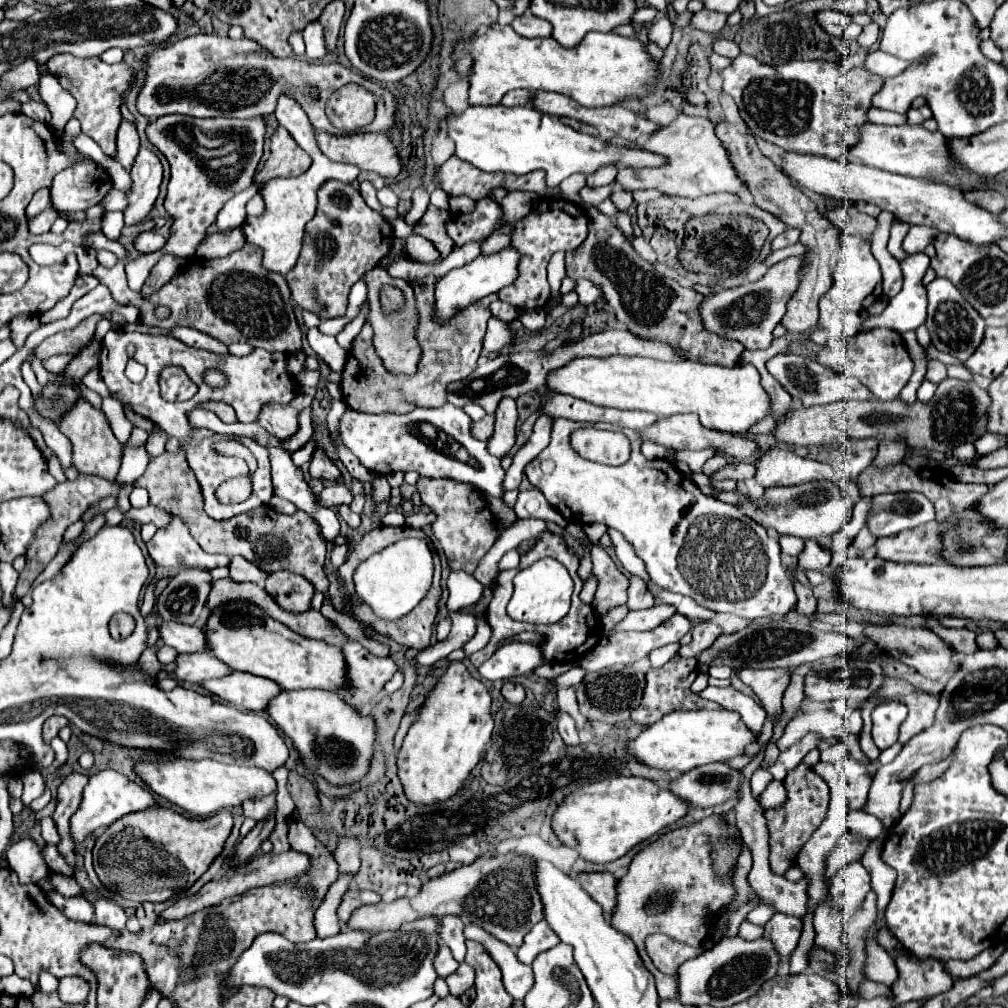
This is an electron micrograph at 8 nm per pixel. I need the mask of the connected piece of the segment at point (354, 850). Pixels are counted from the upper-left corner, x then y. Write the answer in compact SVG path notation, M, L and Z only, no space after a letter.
M338 838L340 844L334 852L334 858L338 862L338 872L340 874L354 874L360 866L358 866L358 860L356 856L360 854L360 846L356 842L352 842L350 838Z

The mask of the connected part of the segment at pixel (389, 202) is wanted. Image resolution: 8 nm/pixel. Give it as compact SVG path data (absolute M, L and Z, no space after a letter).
M386 186L377 192L377 198L382 205L387 207L396 207L398 205L398 197L394 191Z

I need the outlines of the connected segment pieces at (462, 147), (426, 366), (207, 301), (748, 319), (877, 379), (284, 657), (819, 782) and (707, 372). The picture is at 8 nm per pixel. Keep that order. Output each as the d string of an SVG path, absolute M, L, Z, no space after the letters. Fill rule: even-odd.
M468 106L462 114L446 116L448 138L456 144L456 158L474 164L484 172L512 172L528 174L532 170L546 172L546 186L556 188L564 178L574 172L592 174L604 164L654 168L664 164L664 158L644 150L606 146L604 140L576 132L564 126L560 120L540 114L530 106Z
M426 276L418 282L412 282L414 296L416 296L416 308L418 308L418 326L416 326L416 340L422 348L418 372L416 374L394 374L384 368L384 362L380 356L376 356L374 348L374 330L370 324L364 324L358 338L354 338L346 366L342 370L342 396L348 408L370 412L370 414L382 414L382 412L408 412L416 406L436 408L446 404L446 386L450 382L462 380L468 374L476 370L476 360L482 350L482 338L486 334L486 322L490 320L490 308L488 304L496 300L494 294L486 296L484 300L478 300L470 304L468 308L462 308L456 316L452 316L450 322L440 324L436 320L434 310L434 288L436 278Z
M244 244L242 250L226 256L226 258L192 258L172 276L168 284L164 284L156 294L152 294L146 302L136 302L136 292L128 288L128 284L114 282L114 268L98 266L92 272L100 284L110 288L112 298L118 304L134 304L140 308L140 322L146 326L172 328L172 326L188 326L200 330L226 346L234 342L248 342L254 348L264 348L268 352L284 352L294 354L302 348L302 332L298 328L290 290L286 286L284 276L276 272L268 272L262 266L260 248L254 244ZM158 306L166 306L170 316L156 318L154 310Z
M790 256L774 266L768 268L768 272L752 284L744 284L730 290L720 290L712 296L708 296L702 302L702 320L704 328L708 328L714 334L720 334L730 340L738 340L746 350L762 350L772 344L772 330L782 320L786 312L786 304L792 298L792 292L800 286L800 256Z
M878 328L870 332L858 332L850 342L840 340L830 340L822 352L818 354L818 362L840 372L840 374L850 374L858 378L864 386L872 390L872 394L878 400L894 400L898 398L900 390L906 386L910 376L914 374L914 362L910 360L904 340L900 334Z
M232 600L214 608L204 624L204 634L208 636L208 652L224 660L232 670L270 678L280 688L320 688L340 694L340 688L346 686L346 666L340 648L292 632L248 600Z
M800 762L796 768L792 768L784 778L784 788L788 790L788 800L780 808L772 808L764 812L768 834L770 834L770 868L774 874L784 874L798 856L800 848L806 844L806 840L812 836L812 832L820 826L820 822L826 818L830 796L828 796L828 784L814 774L804 762Z
M608 356L608 358L576 358L568 362L564 368L556 368L548 374L546 380L548 392L576 396L596 406L612 406L620 410L644 410L658 416L674 416L674 414L698 414L700 424L720 432L734 432L744 434L754 422L762 416L770 414L768 394L760 386L760 372L752 368L752 364L724 368L724 366L710 366L702 362L662 362L642 356Z

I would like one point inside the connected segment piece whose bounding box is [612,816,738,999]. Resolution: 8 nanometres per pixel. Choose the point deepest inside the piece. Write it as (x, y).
(670, 888)

